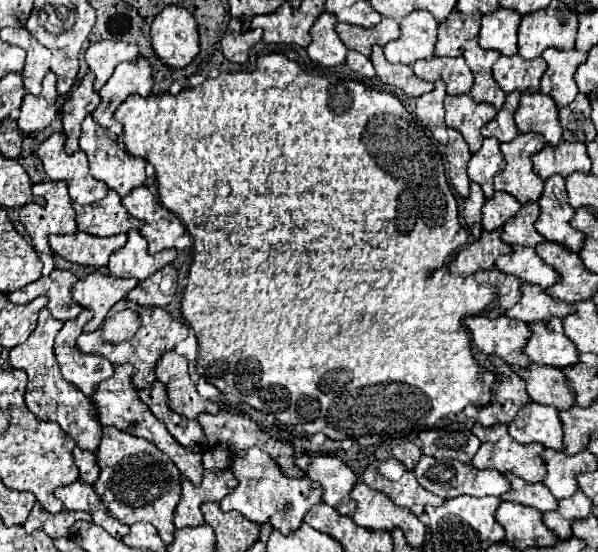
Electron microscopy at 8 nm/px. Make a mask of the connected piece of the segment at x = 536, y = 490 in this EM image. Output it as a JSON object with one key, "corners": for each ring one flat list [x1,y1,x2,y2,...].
{"corners":[[506,474,512,488,502,496,502,500,510,500,524,506,534,506,540,512,548,512,558,508,558,500,552,496,552,492,544,484,528,484,522,478,514,474]]}

